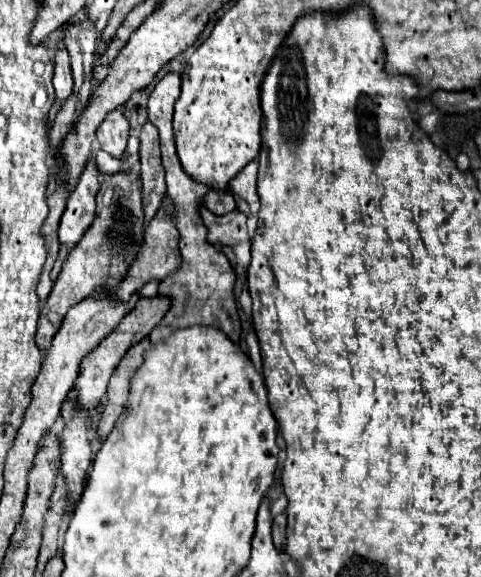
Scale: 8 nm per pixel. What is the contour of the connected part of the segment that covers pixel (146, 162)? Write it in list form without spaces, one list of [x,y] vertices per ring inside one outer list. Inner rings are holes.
[[[147,122],[139,134],[141,146],[141,182],[143,182],[143,212],[145,220],[149,222],[155,212],[161,208],[161,198],[165,198],[167,186],[165,186],[165,170],[161,164],[161,152],[159,152],[159,136],[157,128]]]

